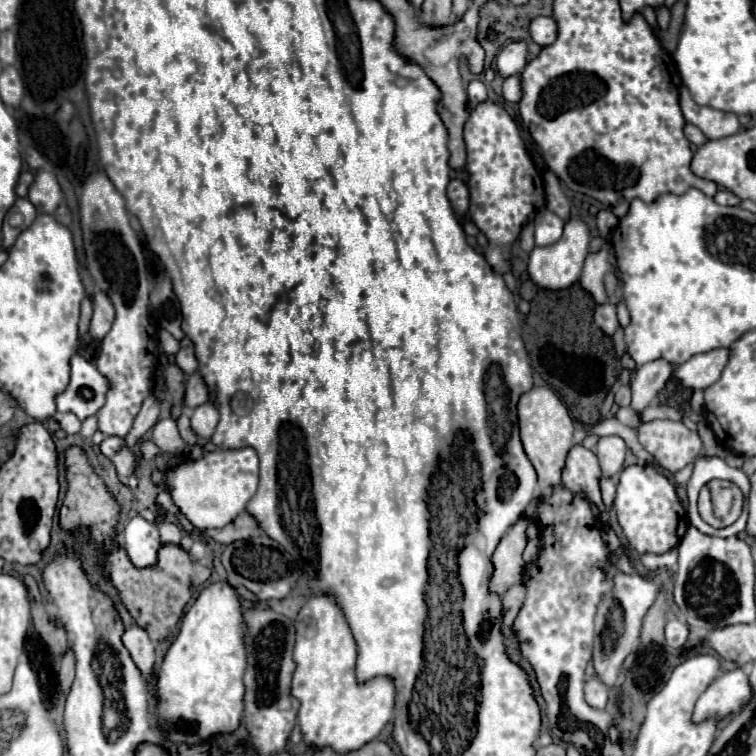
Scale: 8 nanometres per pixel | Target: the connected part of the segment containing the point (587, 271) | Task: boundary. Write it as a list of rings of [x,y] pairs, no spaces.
[[[603,248],[595,254],[589,254],[585,258],[583,264],[583,272],[581,272],[581,286],[593,294],[595,302],[603,304],[609,302],[607,294],[605,294],[605,286],[603,286],[603,278],[607,272],[613,272],[615,268],[615,256],[611,254],[609,248]]]

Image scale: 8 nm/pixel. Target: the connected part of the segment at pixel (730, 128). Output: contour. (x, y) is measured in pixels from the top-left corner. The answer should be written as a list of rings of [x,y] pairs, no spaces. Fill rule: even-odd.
[[[685,86],[681,88],[679,100],[681,100],[679,104],[681,104],[681,110],[683,110],[687,122],[699,126],[709,140],[727,138],[739,130],[739,120],[735,114],[713,110],[713,108],[703,108],[703,106],[695,104]]]

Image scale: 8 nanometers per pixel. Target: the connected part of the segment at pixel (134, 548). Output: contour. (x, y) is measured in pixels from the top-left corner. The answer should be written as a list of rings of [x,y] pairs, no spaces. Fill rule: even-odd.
[[[141,516],[131,518],[123,530],[123,548],[137,568],[155,566],[161,548],[157,526]]]

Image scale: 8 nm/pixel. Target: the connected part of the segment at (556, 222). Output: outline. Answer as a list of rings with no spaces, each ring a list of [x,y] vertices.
[[[541,210],[535,218],[535,244],[537,246],[555,244],[563,236],[563,226],[565,222],[557,214]]]

